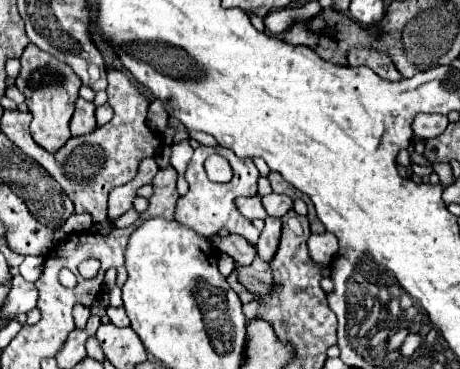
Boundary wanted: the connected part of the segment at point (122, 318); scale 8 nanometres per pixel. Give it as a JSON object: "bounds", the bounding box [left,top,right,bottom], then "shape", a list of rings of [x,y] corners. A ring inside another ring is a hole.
{"bounds":[107,307,129,327],"shape":[[[107,307],[107,315],[109,315],[111,323],[117,325],[117,327],[125,327],[125,325],[129,325],[129,317],[127,317],[127,313],[125,313],[123,307],[119,307],[119,309]]]}

